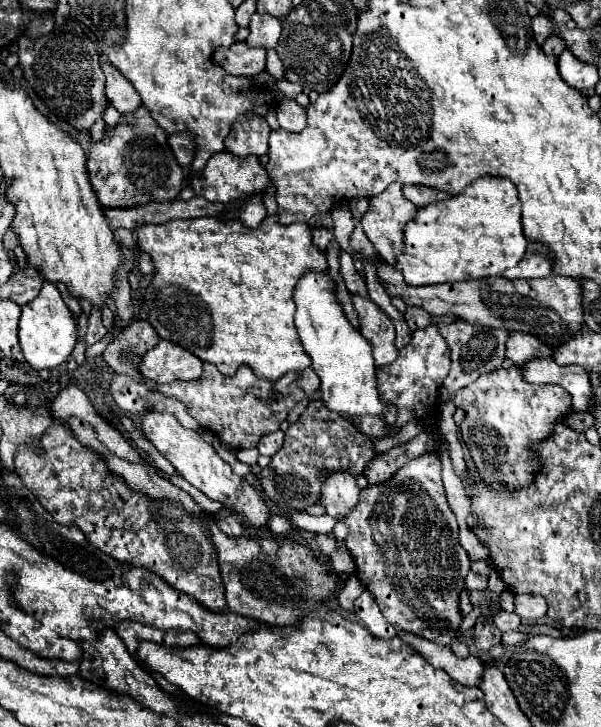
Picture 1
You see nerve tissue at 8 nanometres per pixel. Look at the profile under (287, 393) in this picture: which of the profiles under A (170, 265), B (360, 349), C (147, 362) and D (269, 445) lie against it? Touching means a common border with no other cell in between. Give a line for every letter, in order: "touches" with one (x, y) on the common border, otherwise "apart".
A: touches (253, 371)
B: touches (317, 375)
C: touches (185, 380)
D: touches (266, 434)

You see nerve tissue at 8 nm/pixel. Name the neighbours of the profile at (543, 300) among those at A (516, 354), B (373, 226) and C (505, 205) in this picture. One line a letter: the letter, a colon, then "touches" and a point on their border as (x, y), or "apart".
A: touches (534, 336)
B: touches (388, 263)
C: touches (443, 283)

